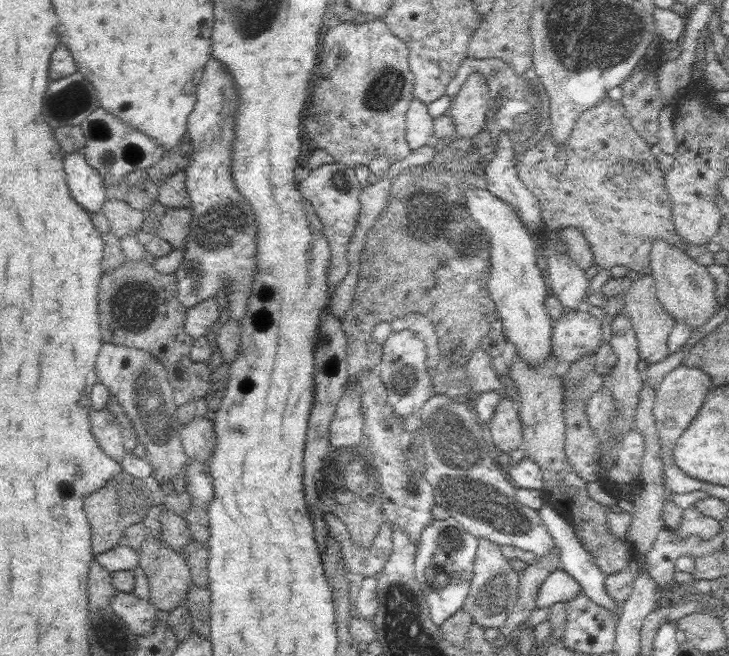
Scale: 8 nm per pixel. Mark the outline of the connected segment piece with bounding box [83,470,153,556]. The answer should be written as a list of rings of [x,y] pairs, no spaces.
[[[123,470],[117,476],[109,478],[103,488],[99,488],[93,494],[89,494],[83,500],[83,510],[85,510],[89,526],[91,526],[91,548],[93,548],[93,554],[97,556],[97,554],[103,554],[103,552],[119,546],[121,534],[131,524],[141,522],[151,506],[153,506],[153,494],[145,488],[143,480],[141,478],[133,478],[133,476],[125,474]]]

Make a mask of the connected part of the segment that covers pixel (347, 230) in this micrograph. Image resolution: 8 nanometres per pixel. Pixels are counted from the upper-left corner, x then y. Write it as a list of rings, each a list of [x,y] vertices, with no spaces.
[[[333,162],[333,164],[323,164],[315,170],[303,170],[303,174],[297,180],[297,188],[301,196],[311,204],[313,212],[321,220],[323,226],[323,236],[329,246],[329,268],[327,268],[327,280],[329,280],[329,292],[333,294],[337,286],[343,282],[345,274],[349,272],[349,262],[347,262],[347,248],[349,240],[355,232],[357,218],[359,218],[359,184],[355,180],[353,168]]]

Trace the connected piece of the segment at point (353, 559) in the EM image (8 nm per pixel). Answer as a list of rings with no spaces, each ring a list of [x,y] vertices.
[[[319,512],[319,518],[325,522],[329,536],[339,542],[341,546],[341,558],[345,562],[345,570],[351,578],[377,578],[383,572],[383,566],[387,564],[391,552],[393,552],[393,528],[389,522],[383,522],[373,544],[369,548],[355,546],[355,542],[349,536],[349,530],[343,522],[339,522],[329,512]]]

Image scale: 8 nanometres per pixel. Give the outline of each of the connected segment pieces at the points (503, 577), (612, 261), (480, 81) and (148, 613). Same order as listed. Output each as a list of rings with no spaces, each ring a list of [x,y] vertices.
[[[477,538],[473,578],[471,578],[467,598],[461,606],[461,610],[473,618],[473,624],[479,624],[481,628],[499,628],[509,618],[509,612],[515,606],[517,596],[519,596],[517,572],[513,570],[513,564],[501,556],[499,548],[501,548],[499,544],[487,538]]]
[[[607,96],[595,108],[589,108],[579,114],[577,122],[571,128],[571,138],[567,144],[557,146],[551,138],[551,132],[543,136],[531,150],[515,156],[517,178],[523,186],[537,198],[543,216],[543,232],[549,238],[557,238],[563,228],[577,228],[585,242],[591,246],[595,266],[599,270],[609,270],[613,266],[627,266],[631,276],[647,276],[649,268],[649,250],[653,240],[665,240],[671,246],[685,248],[685,240],[677,238],[675,224],[671,218],[671,198],[665,188],[665,172],[659,170],[655,162],[655,148],[651,148],[631,126],[625,116],[621,102]]]
[[[471,72],[447,108],[447,114],[455,122],[455,132],[463,136],[463,140],[473,140],[481,130],[487,130],[485,112],[489,112],[491,104],[493,100],[489,98],[485,76]]]
[[[117,592],[111,600],[111,610],[129,626],[135,636],[153,634],[155,624],[159,624],[161,618],[167,618],[165,612],[155,608],[149,600],[137,598],[133,592]]]

